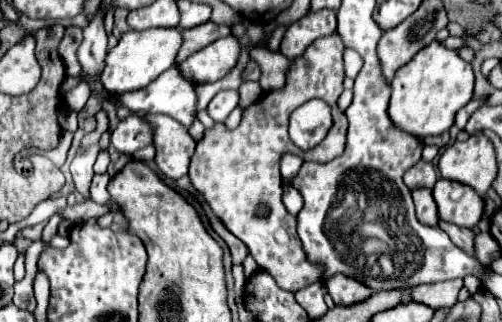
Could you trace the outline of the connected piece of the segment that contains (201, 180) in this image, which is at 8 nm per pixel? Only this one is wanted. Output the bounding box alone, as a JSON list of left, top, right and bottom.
[189,34,347,292]

